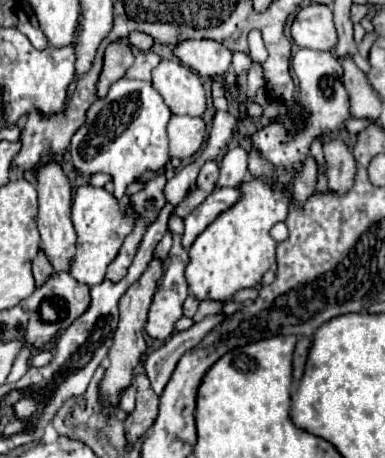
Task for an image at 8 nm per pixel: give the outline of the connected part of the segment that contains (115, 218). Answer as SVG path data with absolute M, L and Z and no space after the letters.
M83 185L75 191L71 219L73 219L73 225L77 231L77 255L75 255L75 261L73 261L69 273L79 283L85 283L89 287L99 285L101 281L105 281L105 271L107 271L109 263L113 261L113 257L117 257L117 253L123 245L123 239L131 233L135 213L133 213L131 205L127 205L127 213L123 213L117 199L111 193L107 193L105 189Z

